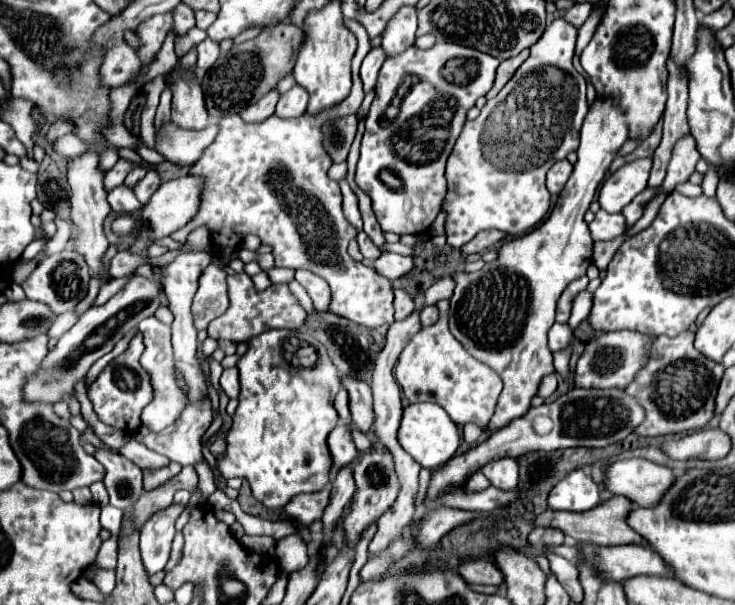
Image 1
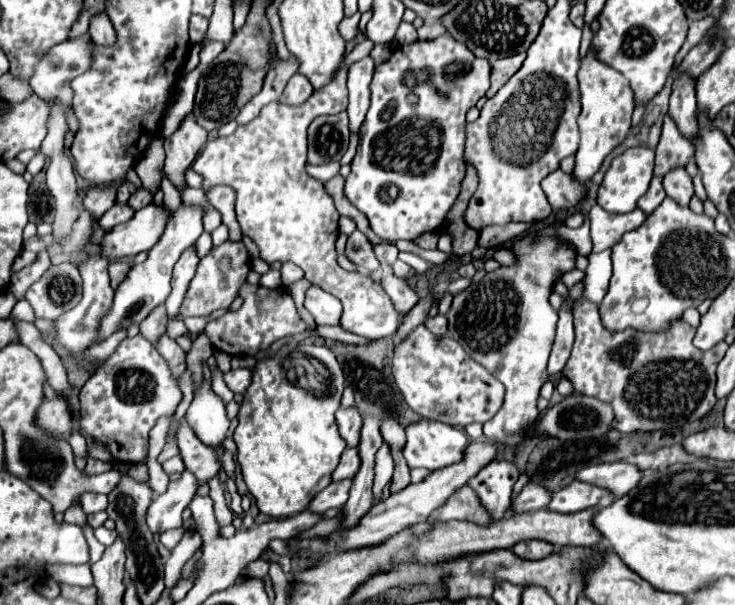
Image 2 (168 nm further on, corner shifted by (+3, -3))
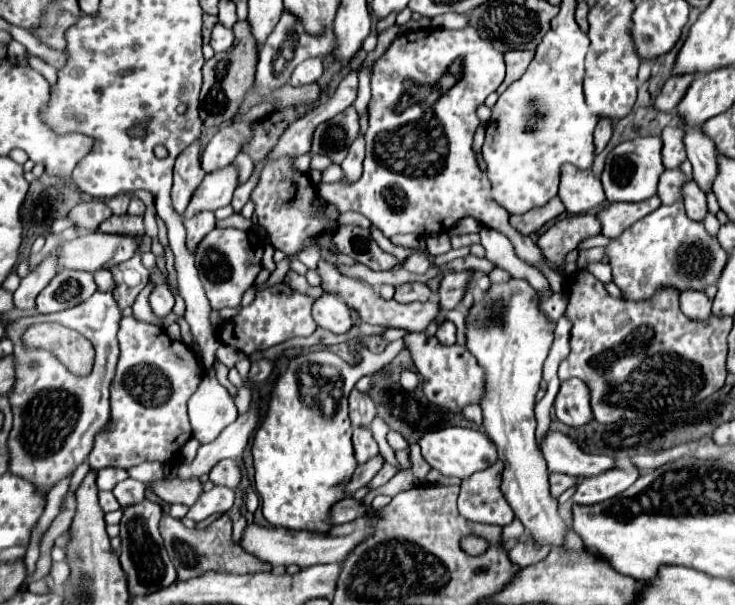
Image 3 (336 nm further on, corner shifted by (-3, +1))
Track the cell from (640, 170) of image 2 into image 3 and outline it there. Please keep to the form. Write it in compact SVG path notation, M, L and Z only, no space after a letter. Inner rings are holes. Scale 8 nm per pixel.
M659 136L635 138L635 140L627 140L619 144L617 148L609 152L605 170L601 174L607 202L641 202L641 200L655 196L661 172L663 172L663 162L661 162L661 138Z

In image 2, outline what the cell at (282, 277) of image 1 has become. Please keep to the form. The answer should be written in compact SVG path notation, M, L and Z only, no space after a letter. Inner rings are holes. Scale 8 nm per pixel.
M283 264L281 276L283 276L283 286L291 286L293 282L297 282L297 280L303 278L303 272L301 272L301 268L295 266L295 264Z

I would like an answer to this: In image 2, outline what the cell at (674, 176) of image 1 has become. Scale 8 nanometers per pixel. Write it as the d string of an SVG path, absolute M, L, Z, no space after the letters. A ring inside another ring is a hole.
M677 168L663 178L663 186L669 198L673 198L679 206L689 206L693 198L693 182L685 168Z

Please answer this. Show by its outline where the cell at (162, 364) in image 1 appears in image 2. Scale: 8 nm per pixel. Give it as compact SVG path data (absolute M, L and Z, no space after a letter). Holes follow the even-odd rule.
M159 304L143 322L141 322L141 336L145 336L149 342L157 344L157 338L165 332L167 326L167 312L165 312L165 304Z

